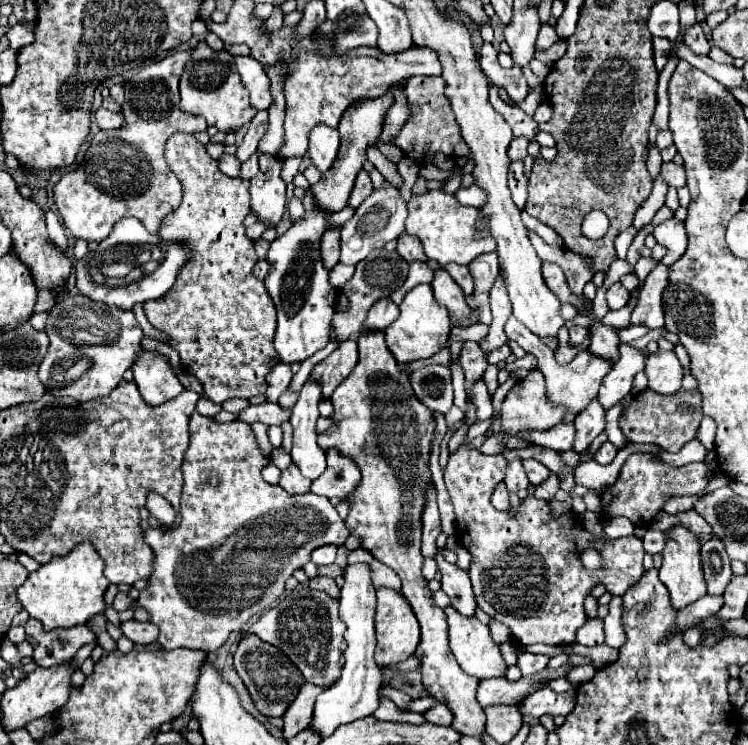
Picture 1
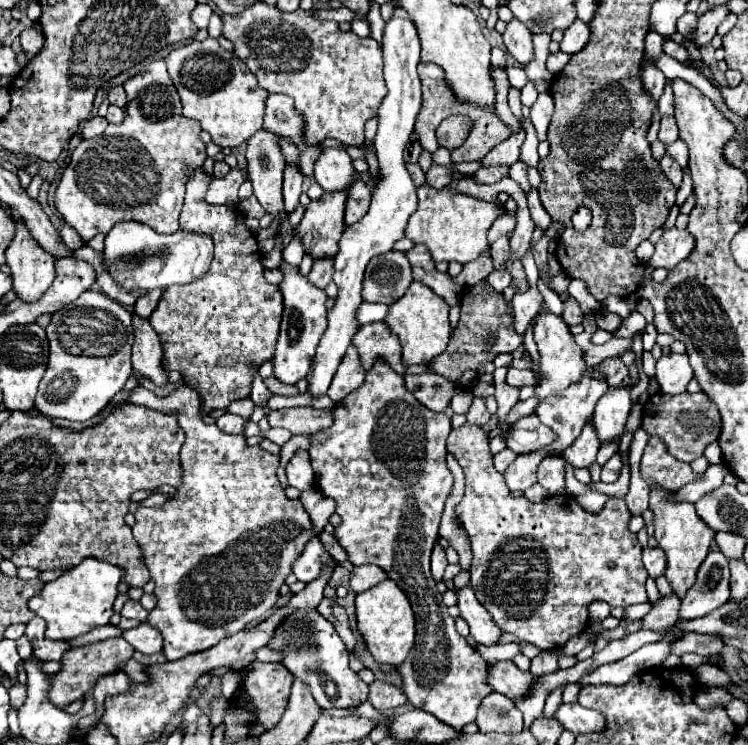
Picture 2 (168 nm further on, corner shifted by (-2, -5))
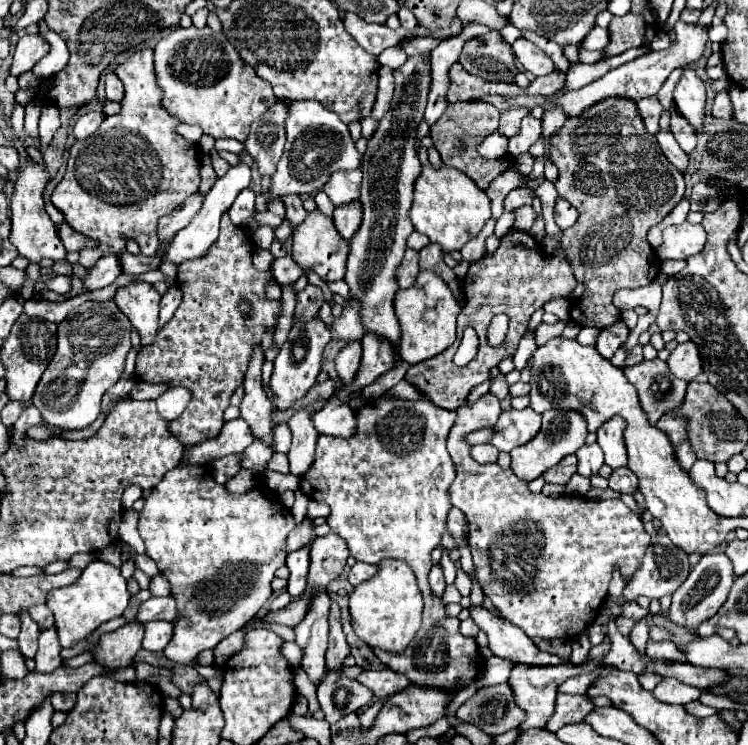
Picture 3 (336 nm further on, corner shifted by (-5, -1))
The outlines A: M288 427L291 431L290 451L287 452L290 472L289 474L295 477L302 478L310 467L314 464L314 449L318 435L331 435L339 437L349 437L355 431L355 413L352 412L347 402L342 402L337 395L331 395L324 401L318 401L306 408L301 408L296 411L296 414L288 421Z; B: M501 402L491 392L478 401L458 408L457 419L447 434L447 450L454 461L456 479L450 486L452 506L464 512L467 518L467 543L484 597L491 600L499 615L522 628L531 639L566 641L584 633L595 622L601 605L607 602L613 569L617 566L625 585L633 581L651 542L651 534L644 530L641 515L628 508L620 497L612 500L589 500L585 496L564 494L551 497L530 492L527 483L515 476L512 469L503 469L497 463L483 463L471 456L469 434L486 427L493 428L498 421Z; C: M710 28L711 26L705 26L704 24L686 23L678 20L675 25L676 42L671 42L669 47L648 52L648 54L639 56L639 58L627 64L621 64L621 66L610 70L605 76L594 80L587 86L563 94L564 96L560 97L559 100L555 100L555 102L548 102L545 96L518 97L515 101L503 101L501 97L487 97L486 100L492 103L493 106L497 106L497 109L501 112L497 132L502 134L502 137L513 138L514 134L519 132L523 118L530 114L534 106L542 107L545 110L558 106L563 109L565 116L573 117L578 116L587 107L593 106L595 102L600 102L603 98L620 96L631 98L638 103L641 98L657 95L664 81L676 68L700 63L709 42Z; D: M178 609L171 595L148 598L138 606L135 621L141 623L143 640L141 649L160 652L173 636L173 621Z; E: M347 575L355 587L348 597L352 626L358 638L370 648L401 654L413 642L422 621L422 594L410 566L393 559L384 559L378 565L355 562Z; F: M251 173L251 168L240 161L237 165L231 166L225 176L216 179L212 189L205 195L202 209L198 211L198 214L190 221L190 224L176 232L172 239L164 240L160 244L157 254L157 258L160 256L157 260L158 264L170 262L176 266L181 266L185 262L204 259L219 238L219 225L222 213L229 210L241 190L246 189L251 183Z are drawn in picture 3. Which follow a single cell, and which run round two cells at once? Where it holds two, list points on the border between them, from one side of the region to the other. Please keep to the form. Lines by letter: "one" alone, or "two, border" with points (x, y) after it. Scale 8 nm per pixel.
A: two, border (325, 401), (310, 414), (310, 421), (318, 434)
B: one
C: two, border (530, 111), (524, 105), (520, 105), (506, 107), (501, 113)
D: two, border (141, 623), (153, 619), (161, 619), (172, 623)
E: two, border (377, 565), (378, 569), (372, 577), (354, 586)
F: one

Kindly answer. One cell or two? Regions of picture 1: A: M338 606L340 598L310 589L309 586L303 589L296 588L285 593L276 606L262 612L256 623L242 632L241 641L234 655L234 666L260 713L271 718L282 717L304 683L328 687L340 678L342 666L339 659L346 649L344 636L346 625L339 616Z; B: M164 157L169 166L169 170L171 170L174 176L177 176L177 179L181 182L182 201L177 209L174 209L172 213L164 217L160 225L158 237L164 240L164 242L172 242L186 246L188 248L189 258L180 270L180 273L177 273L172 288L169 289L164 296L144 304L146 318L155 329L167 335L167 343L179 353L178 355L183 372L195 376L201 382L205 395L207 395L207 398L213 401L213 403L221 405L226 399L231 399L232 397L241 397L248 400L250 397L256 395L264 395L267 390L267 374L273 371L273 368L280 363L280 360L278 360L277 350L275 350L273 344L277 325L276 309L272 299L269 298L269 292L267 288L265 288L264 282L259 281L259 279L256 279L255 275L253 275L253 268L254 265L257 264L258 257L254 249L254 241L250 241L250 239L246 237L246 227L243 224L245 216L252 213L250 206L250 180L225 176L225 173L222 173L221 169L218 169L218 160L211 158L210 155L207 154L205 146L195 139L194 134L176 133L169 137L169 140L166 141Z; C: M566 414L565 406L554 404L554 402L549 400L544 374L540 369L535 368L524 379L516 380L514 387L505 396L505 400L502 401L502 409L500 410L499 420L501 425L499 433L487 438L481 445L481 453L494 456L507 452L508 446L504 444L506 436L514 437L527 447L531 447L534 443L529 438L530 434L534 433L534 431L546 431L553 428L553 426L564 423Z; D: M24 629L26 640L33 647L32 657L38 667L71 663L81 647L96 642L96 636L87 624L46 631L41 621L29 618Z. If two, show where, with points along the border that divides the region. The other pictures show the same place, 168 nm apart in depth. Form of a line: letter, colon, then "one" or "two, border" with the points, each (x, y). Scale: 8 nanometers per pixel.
A: two, border (242, 637), (249, 632), (254, 632), (263, 640), (276, 646), (296, 666), (305, 682)
B: one
C: one
D: one

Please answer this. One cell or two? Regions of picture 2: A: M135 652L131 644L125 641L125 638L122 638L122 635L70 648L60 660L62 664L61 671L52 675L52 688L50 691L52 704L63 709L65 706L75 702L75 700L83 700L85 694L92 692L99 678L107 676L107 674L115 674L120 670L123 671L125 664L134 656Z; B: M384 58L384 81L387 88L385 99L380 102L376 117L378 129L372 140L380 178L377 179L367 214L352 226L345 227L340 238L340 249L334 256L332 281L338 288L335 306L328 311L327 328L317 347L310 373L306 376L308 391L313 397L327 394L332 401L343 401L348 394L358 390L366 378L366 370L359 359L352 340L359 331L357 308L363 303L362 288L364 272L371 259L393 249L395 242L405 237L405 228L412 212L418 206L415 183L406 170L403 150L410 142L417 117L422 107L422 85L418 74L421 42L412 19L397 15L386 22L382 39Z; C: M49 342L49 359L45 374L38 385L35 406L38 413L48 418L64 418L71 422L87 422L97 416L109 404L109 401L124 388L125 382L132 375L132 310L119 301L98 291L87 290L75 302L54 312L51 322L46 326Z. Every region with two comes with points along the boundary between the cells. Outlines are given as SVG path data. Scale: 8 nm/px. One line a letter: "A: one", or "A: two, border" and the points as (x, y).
A: one
B: two, border (352, 345), (340, 359), (326, 393)
C: one

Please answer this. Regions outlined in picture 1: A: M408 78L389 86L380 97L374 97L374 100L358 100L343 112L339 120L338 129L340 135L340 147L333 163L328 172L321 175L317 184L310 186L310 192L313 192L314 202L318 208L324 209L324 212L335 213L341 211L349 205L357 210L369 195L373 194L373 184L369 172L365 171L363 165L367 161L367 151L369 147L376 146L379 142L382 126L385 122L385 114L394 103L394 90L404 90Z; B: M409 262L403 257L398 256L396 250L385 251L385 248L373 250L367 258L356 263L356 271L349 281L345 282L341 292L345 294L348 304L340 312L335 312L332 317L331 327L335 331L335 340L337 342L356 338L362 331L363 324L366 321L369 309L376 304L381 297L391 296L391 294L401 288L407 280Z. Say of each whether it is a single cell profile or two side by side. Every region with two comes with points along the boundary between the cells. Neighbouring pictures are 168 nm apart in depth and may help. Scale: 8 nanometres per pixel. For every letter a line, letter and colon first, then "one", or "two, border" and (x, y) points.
A: two, border (361, 168), (350, 190), (348, 204)
B: one

